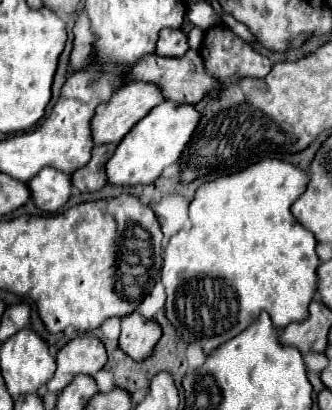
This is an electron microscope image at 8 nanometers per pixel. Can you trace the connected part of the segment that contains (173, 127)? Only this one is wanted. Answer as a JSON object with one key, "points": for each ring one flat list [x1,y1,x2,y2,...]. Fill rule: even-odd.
{"points":[[162,102,154,106,118,144,114,156,106,162,108,184,134,186,154,182,162,170,180,158,180,152,188,144,192,132,196,130,200,114,192,104]]}

